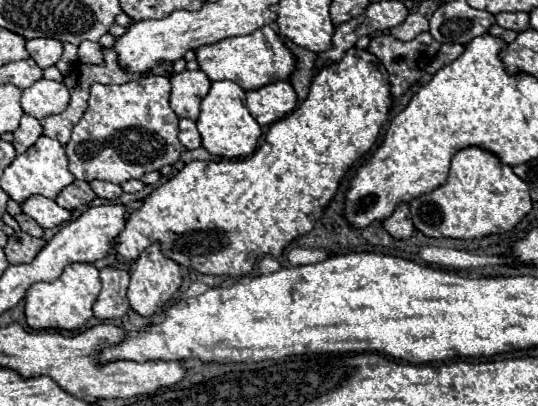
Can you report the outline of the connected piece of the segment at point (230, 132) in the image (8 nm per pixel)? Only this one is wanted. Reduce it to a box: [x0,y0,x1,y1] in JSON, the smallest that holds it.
[196,80,260,158]

